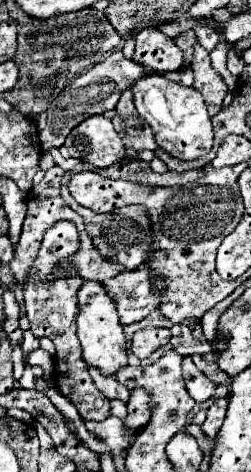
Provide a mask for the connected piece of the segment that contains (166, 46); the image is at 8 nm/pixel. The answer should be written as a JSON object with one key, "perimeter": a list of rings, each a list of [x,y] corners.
{"perimeter":[[[143,28],[137,32],[135,36],[135,54],[133,54],[133,60],[141,66],[145,66],[147,70],[151,72],[171,72],[171,70],[179,70],[181,64],[183,64],[183,50],[167,36],[163,36],[163,32],[159,28]]]}

